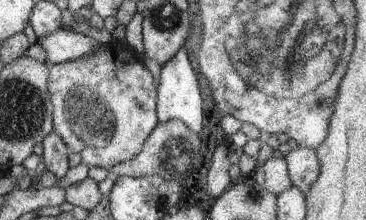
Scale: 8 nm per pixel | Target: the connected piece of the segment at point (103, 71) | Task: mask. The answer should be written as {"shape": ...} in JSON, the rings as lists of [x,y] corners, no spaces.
{"shape":[[[111,42],[91,56],[49,65],[48,91],[54,108],[52,132],[79,153],[91,168],[112,166],[135,159],[160,120],[156,113],[155,78],[129,46]]]}

